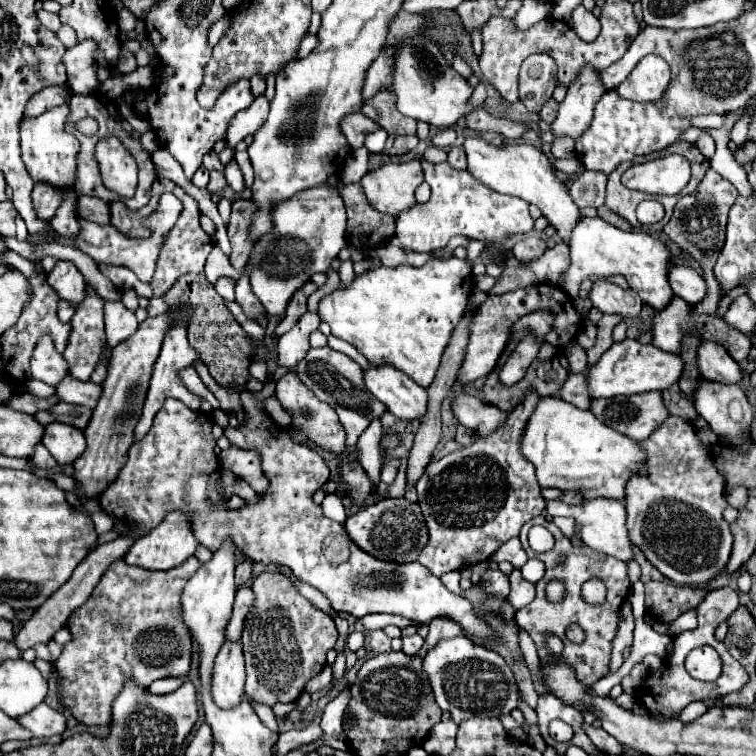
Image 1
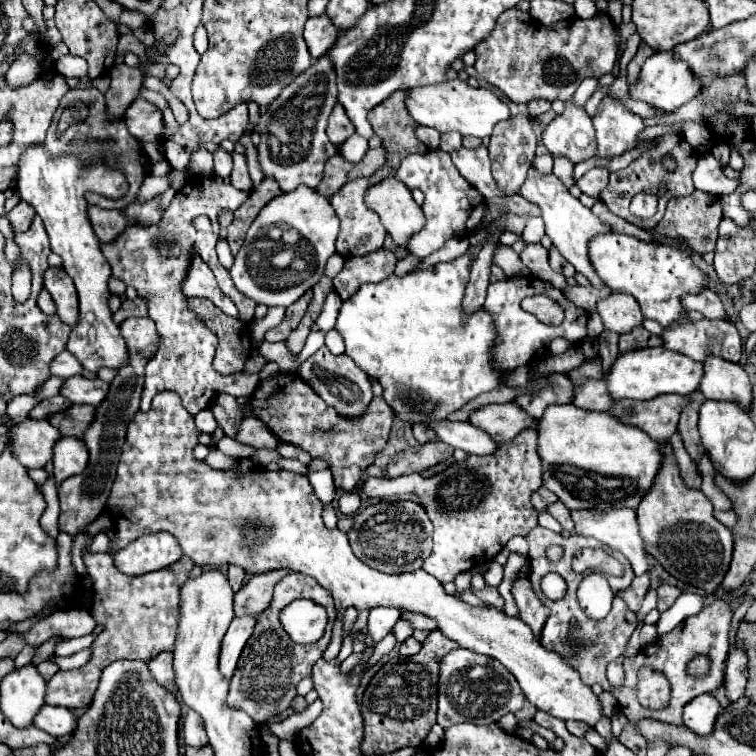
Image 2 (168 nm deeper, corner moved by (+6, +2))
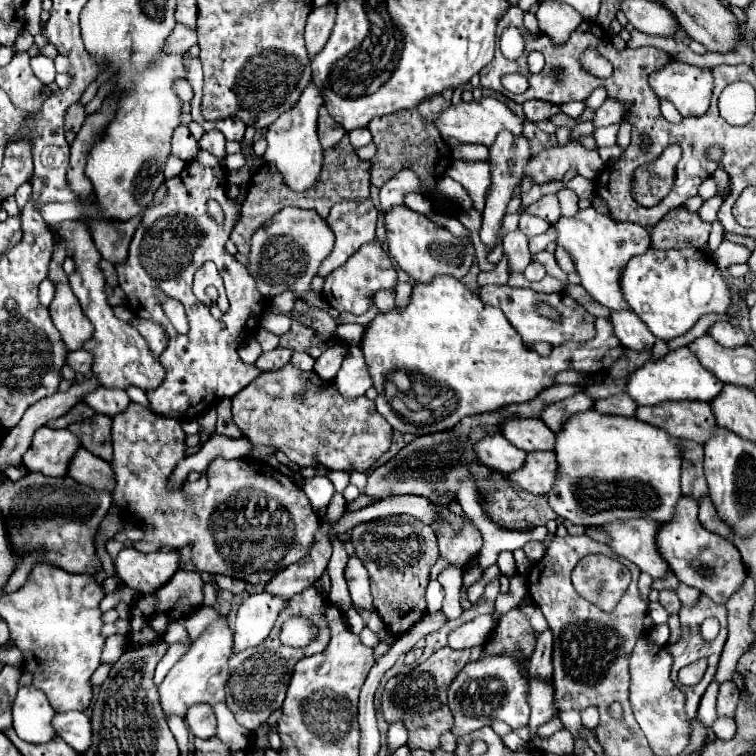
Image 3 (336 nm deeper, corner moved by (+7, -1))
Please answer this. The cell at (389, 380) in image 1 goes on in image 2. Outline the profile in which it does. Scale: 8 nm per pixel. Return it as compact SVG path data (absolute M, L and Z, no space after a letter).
M425 421L431 429L435 429L437 439L451 445L453 449L463 449L471 455L493 455L499 449L487 431L471 425L471 423L451 423L451 421Z

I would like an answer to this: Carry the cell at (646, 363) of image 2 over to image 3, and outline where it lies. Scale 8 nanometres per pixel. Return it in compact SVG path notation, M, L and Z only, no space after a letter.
M678 348L674 352L668 352L666 356L658 360L648 360L644 366L634 370L628 380L624 392L632 396L632 400L640 406L654 406L666 400L702 400L710 402L718 392L722 390L722 382L704 370L704 366L698 362L696 356L688 348Z

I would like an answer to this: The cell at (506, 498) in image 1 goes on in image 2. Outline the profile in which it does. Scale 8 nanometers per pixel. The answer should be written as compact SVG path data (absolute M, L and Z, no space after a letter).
M525 429L525 433L519 433L509 445L501 445L493 457L469 455L465 461L455 461L435 477L397 477L403 487L401 493L393 495L415 493L435 525L433 555L425 559L423 569L441 583L447 583L463 571L493 561L511 537L525 537L533 527L537 527L539 513L531 507L529 499L531 493L543 485L541 475L543 469L537 453L537 431Z

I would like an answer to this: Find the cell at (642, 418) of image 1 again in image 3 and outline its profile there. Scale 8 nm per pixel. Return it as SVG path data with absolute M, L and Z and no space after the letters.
M680 400L676 404L656 404L656 408L638 406L636 418L646 424L666 430L674 438L688 438L688 440L696 440L700 444L704 444L708 440L708 436L712 436L716 432L716 420L714 420L712 408L710 408L710 404L700 404L700 400L694 400L694 402Z

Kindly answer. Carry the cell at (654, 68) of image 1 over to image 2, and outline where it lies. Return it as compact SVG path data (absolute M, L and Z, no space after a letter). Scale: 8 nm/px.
M657 51L655 57L649 57L649 61L645 61L645 65L641 67L639 81L629 85L629 93L633 99L645 101L661 111L679 109L683 103L695 99L699 91L701 91L701 83L697 81L695 73L689 69L689 65L685 65L685 61L675 59L673 51Z

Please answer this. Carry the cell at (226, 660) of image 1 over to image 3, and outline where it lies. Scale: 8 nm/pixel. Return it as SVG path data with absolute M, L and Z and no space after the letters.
M260 592L242 602L234 620L234 652L260 644L278 618L278 612L286 606L286 600Z

